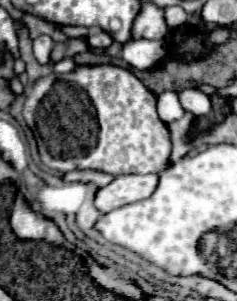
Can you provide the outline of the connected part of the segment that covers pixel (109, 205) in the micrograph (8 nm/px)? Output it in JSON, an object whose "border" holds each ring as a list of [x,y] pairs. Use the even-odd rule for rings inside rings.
{"border":[[[156,174],[148,176],[116,176],[110,184],[102,186],[94,196],[94,206],[106,214],[124,204],[148,198],[156,190]]]}

